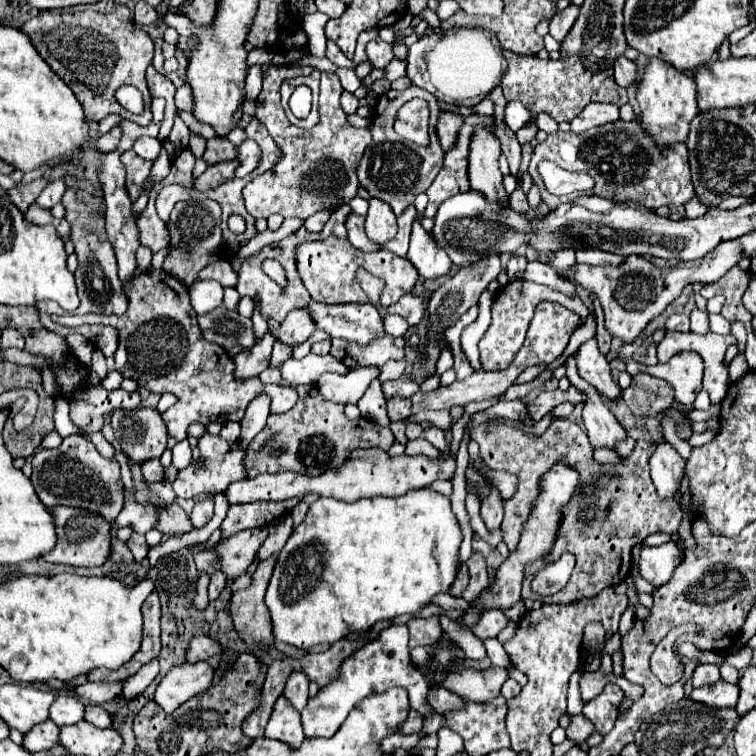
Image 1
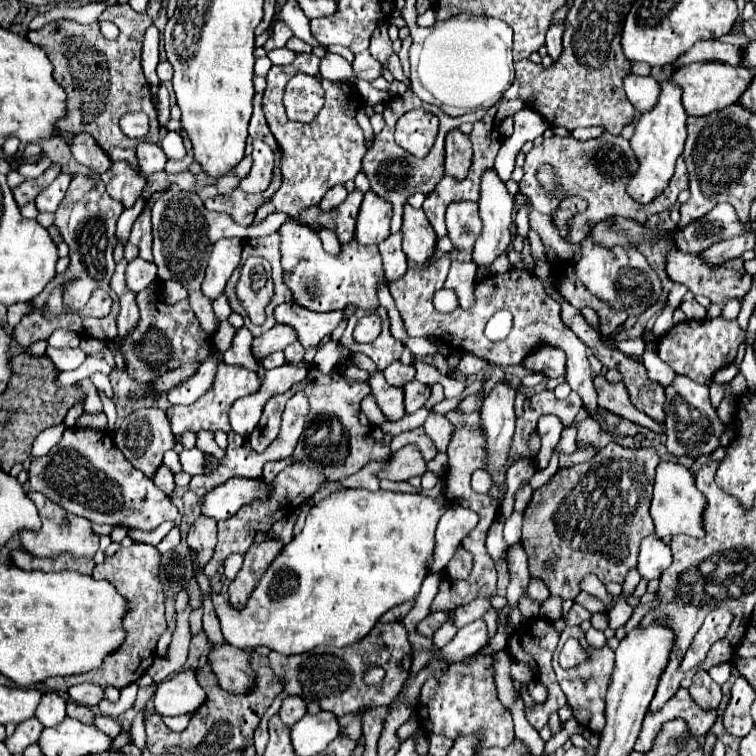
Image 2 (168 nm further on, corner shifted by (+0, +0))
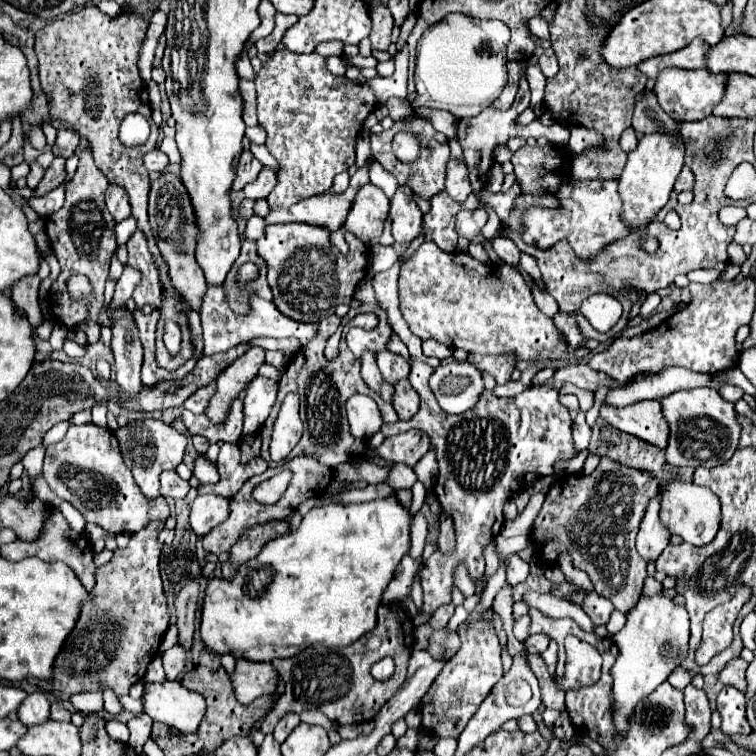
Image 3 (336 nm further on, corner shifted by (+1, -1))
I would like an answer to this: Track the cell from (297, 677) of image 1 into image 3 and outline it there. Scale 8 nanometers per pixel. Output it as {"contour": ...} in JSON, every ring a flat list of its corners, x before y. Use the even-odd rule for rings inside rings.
{"contour":[[285,715,285,717,277,723,277,727,275,727,275,731,273,731,275,741,277,741,277,743,283,743,283,741,287,739,287,735,289,735,299,723,301,723,301,721,299,721,299,715]]}

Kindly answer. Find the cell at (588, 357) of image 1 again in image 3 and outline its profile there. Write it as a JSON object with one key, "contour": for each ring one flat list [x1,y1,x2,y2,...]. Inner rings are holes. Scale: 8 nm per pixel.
{"contour":[[641,401,623,409,601,407,601,417,623,433,635,435,659,449,667,447,669,425,661,413,659,401]]}

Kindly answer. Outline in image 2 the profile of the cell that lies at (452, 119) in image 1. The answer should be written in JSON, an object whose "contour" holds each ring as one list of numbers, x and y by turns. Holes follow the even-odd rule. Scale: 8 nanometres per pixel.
{"contour":[[458,128,450,130,446,136,446,174,454,178,464,178,472,160,472,144,466,134]]}

